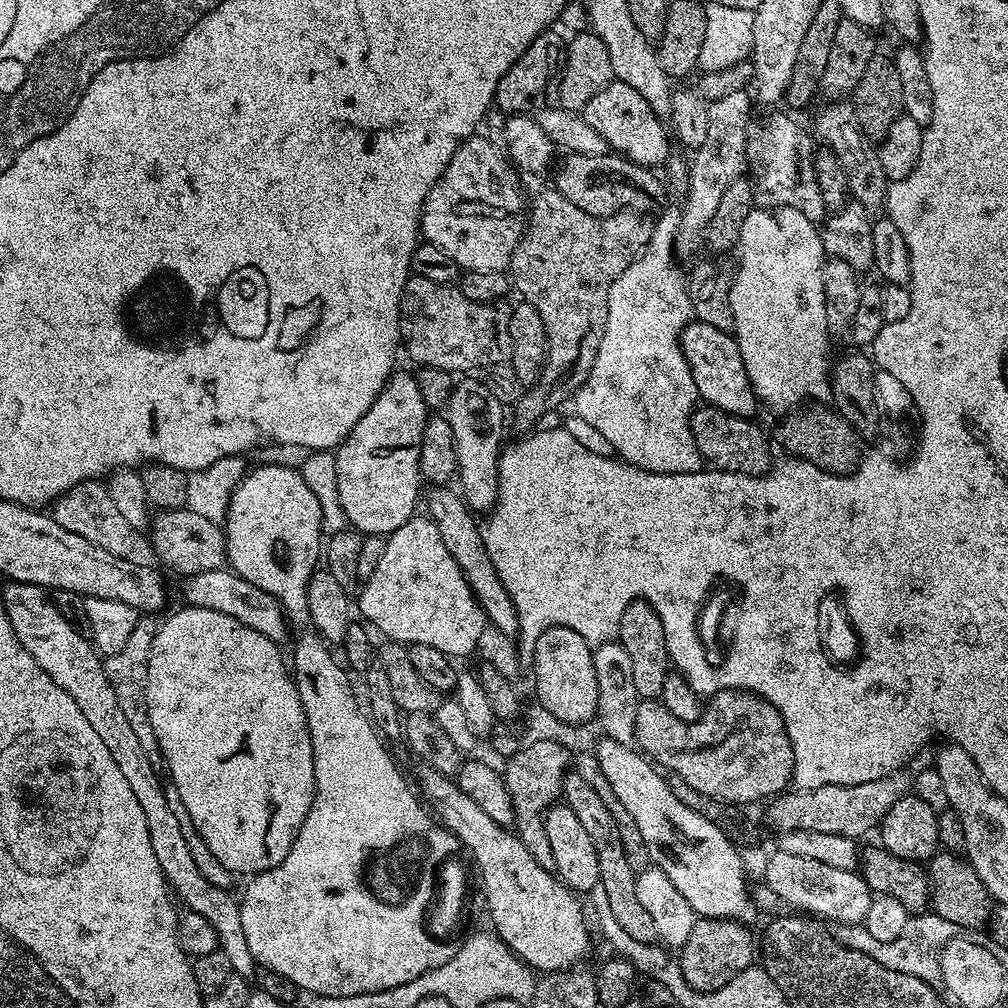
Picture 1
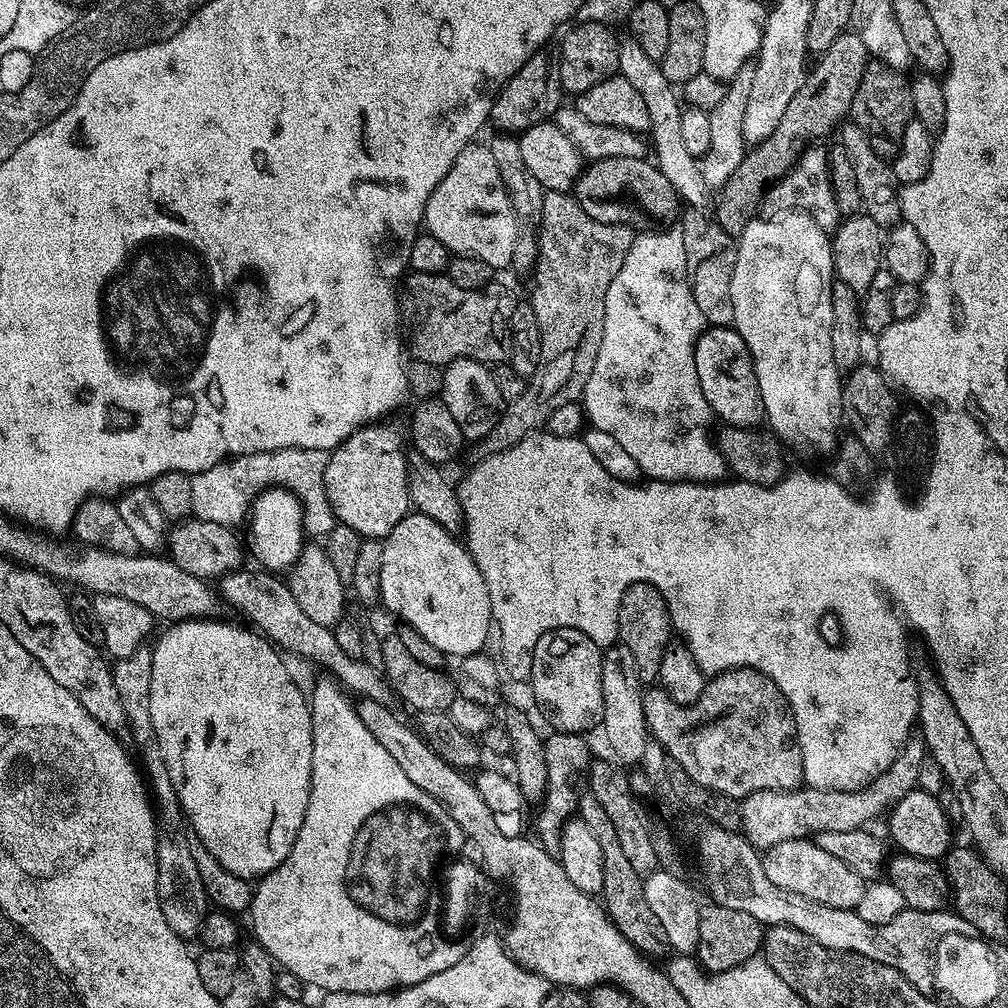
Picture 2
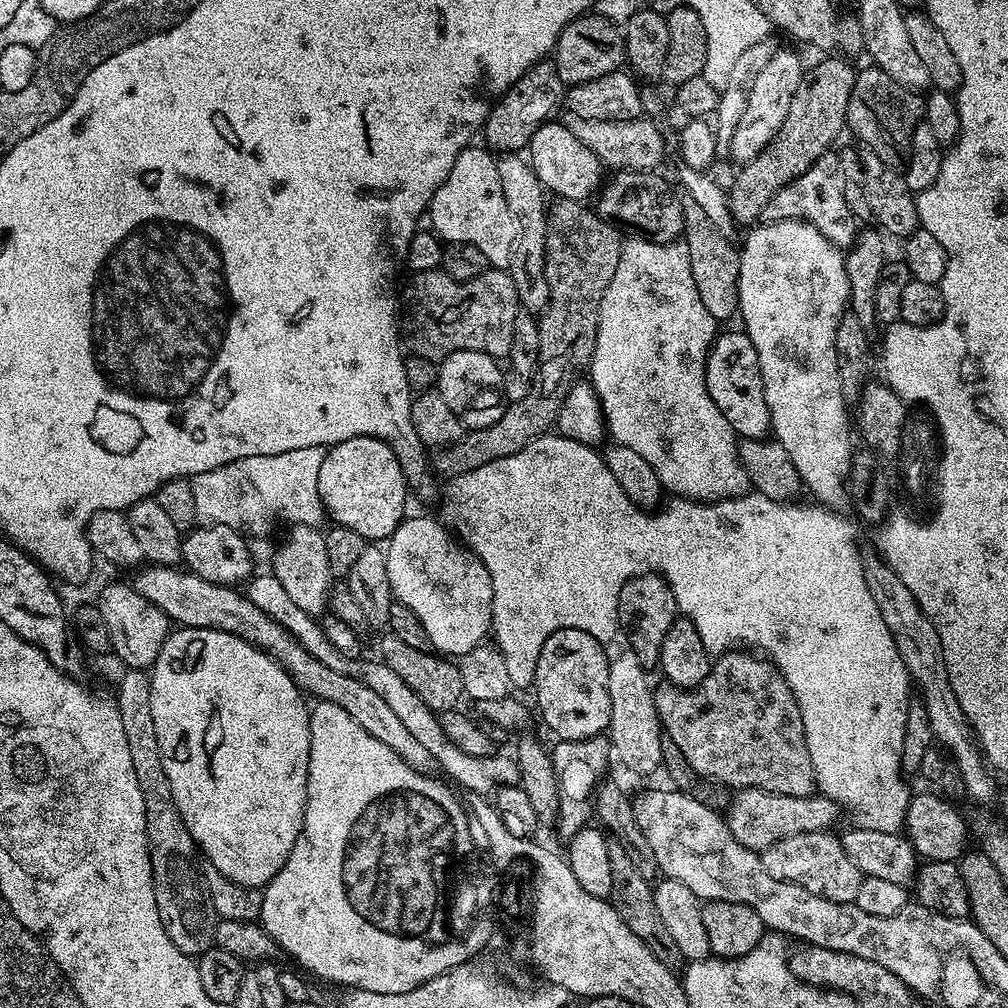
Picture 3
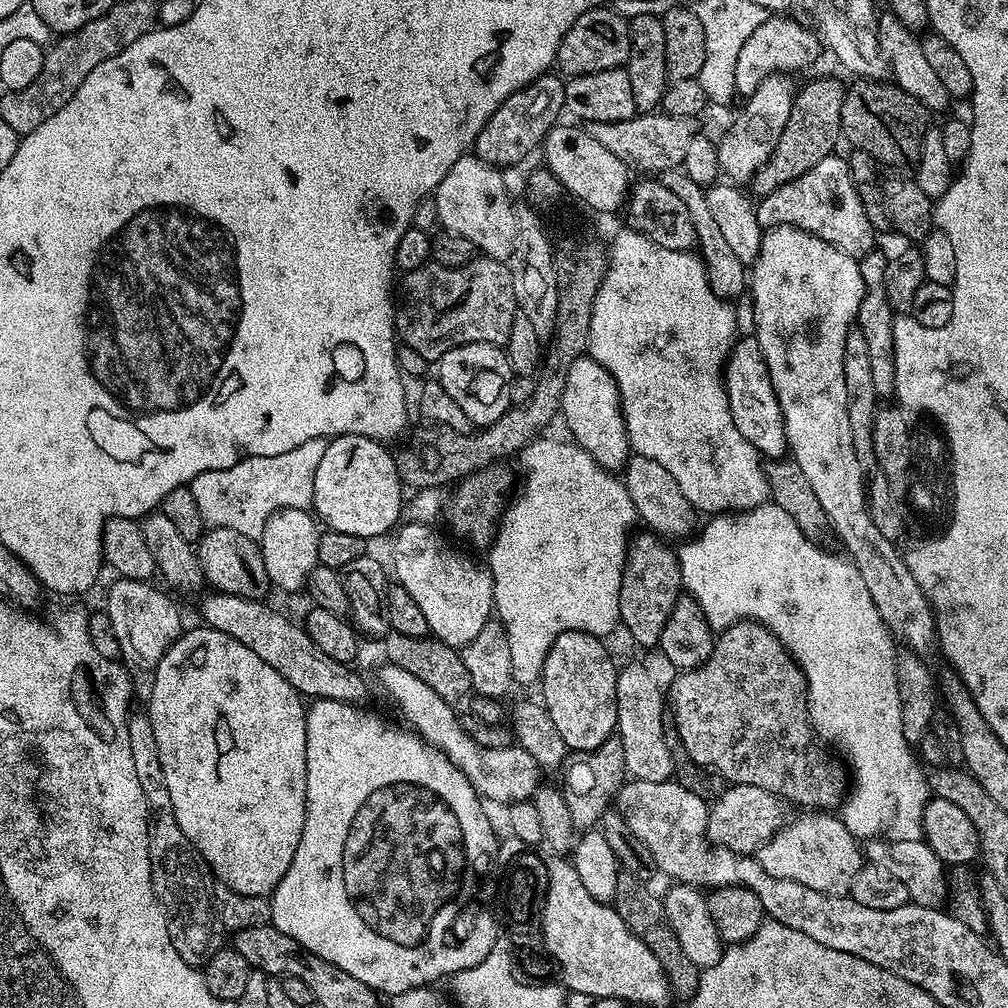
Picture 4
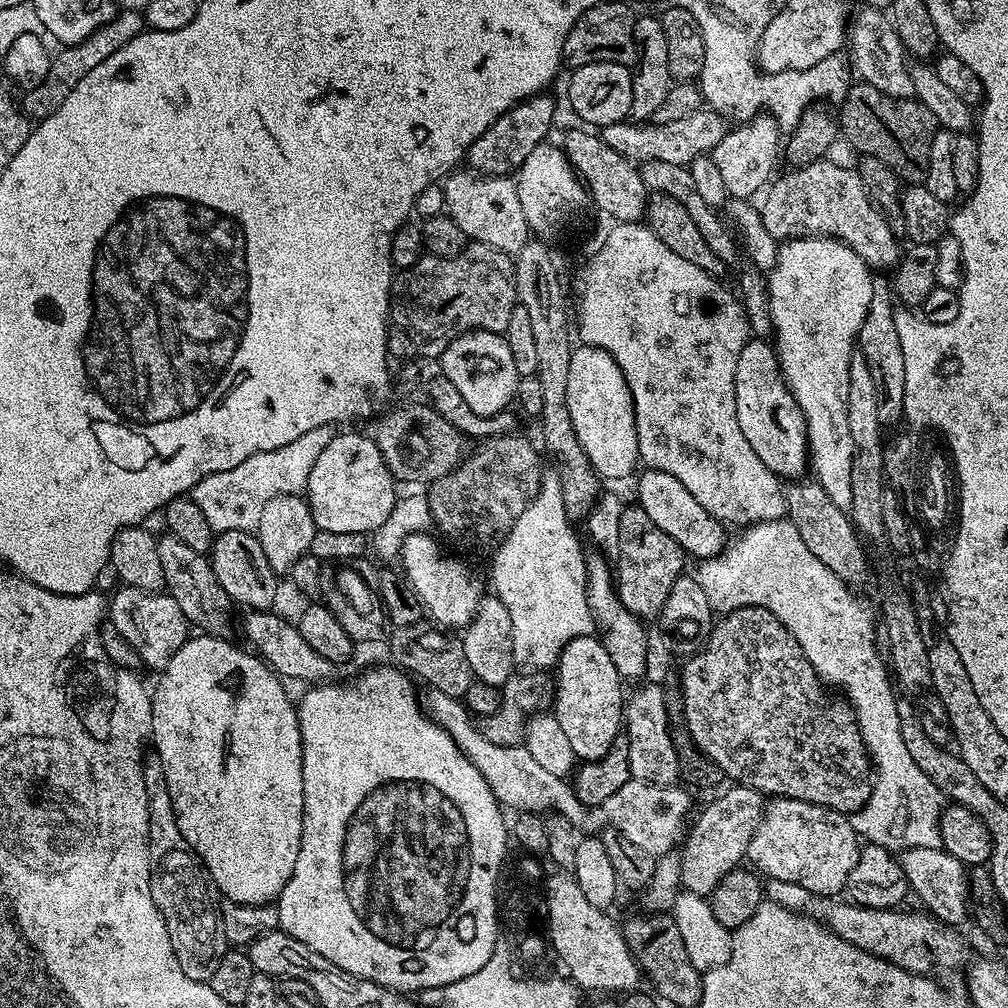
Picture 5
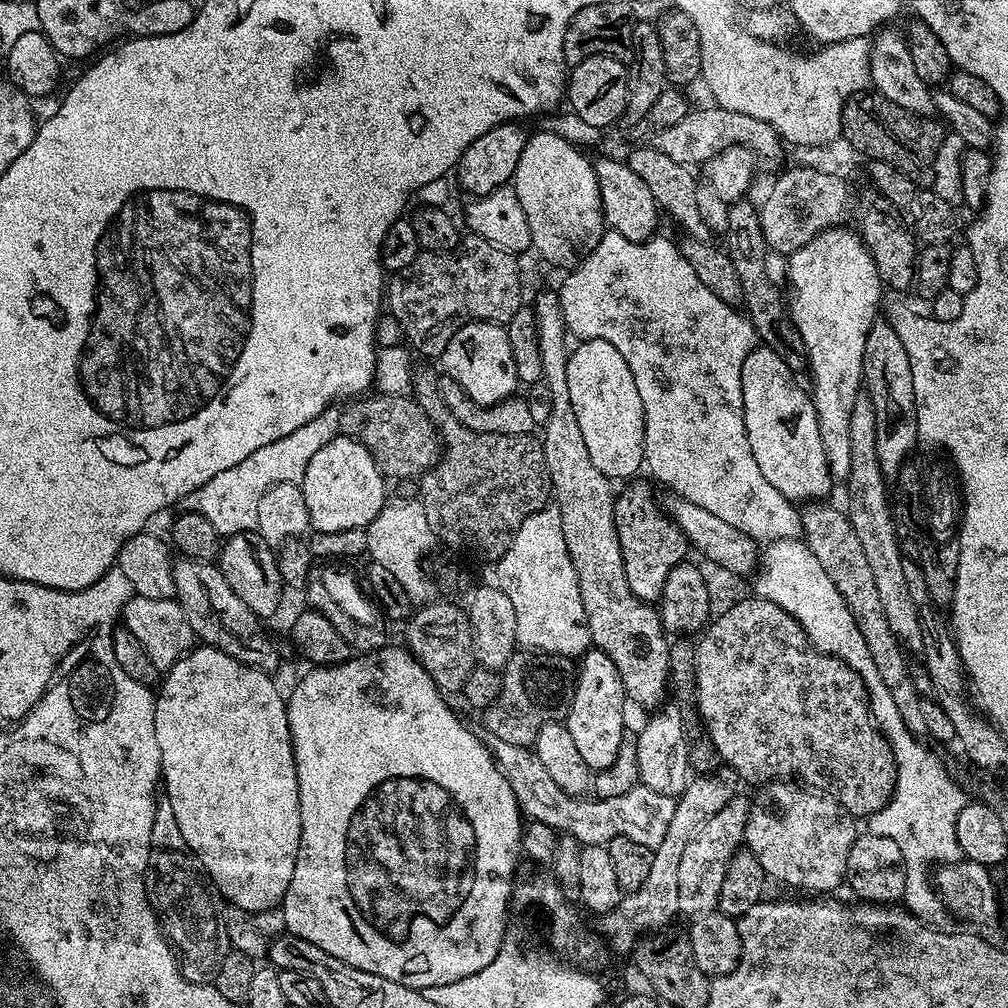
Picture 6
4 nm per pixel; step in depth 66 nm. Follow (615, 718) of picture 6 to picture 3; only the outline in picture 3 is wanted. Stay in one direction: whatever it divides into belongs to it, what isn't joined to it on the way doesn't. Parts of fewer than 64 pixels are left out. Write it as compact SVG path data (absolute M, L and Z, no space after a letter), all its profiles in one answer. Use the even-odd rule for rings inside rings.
M559 628L546 638L542 654L538 654L534 693L536 704L540 707L540 716L544 724L556 735L557 741L589 740L607 733L610 722L610 690L608 689L609 653L604 653L605 645L599 640L590 638L586 630Z

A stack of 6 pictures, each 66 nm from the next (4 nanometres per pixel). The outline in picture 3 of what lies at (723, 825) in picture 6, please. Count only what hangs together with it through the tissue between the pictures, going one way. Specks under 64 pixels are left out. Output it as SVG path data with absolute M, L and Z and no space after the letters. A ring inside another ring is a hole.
M741 788L731 797L726 809L726 819L730 834L739 844L753 850L772 848L787 836L797 836L807 832L827 832L833 826L842 809L829 798L813 794L810 796L787 796L774 794L761 788Z

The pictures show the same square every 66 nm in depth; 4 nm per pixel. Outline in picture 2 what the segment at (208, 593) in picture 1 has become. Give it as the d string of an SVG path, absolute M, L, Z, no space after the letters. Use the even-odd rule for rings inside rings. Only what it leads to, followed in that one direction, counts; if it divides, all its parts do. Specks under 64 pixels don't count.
M263 570L244 571L230 572L220 577L218 581L218 595L227 607L229 604L234 611L241 612L249 620L245 621L264 639L271 640L281 653L293 652L294 655L301 656L304 660L313 660L314 663L321 664L322 667L333 672L330 674L337 681L340 679L339 683L349 693L357 692L357 697L366 700L386 702L389 699L390 689L381 669L370 666L364 659L350 658L350 654L346 654L342 646L338 646L332 628L318 626L318 622L310 619L302 610L302 606L294 602L294 594L283 579Z

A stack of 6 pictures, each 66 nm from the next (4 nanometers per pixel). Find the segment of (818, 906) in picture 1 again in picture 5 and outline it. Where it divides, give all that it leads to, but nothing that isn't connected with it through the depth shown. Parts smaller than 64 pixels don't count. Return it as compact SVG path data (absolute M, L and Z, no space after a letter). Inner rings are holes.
M777 796L767 801L764 818L750 842L746 860L757 873L765 877L794 882L816 896L835 897L836 892L843 893L847 889L850 870L854 870L854 862L858 862L861 847L861 841L852 829L851 819L845 813L836 812L821 804L802 802L798 798Z

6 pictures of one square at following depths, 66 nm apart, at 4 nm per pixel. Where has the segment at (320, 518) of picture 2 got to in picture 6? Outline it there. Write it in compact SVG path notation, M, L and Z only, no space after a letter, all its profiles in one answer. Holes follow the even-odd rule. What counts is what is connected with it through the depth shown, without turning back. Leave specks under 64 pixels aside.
M339 407L327 408L318 414L318 418L306 422L306 426L298 426L294 434L278 438L278 442L262 446L262 450L254 450L250 458L244 459L238 466L230 466L230 470L222 470L222 474L214 474L206 486L191 492L186 497L187 503L192 503L189 505L212 523L221 538L253 531L258 522L258 502L262 502L262 494L266 494L272 484L278 484L281 480L295 481L306 474L310 458L314 458L314 454L318 454L326 442L341 435L340 414Z

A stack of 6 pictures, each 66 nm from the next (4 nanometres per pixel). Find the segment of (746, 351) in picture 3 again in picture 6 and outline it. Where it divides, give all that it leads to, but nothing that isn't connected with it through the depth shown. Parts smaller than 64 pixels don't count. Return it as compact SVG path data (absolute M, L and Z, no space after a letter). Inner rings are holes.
M757 346L750 354L746 354L746 362L742 362L742 402L744 403L744 421L746 422L746 438L750 438L750 450L754 453L754 462L758 462L758 470L762 470L762 478L778 490L786 499L793 502L820 502L825 499L828 487L834 484L834 477L828 471L828 459L822 446L822 434L818 426L816 405L811 395L799 384L797 373L782 362L774 350Z

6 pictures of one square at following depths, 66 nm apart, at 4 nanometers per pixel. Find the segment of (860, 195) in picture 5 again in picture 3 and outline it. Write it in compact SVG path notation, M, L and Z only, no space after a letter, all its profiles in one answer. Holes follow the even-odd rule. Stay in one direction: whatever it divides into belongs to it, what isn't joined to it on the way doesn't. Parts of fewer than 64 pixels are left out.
M826 151L822 154L822 158L814 162L814 166L810 166L810 170L806 170L806 174L794 178L794 182L778 190L778 194L774 194L770 202L766 202L763 219L768 222L804 220L810 226L814 226L818 234L825 236L837 248L847 250L856 241L858 225L852 217L852 208L844 197L844 191L846 191L846 185L840 174L840 157L835 151Z

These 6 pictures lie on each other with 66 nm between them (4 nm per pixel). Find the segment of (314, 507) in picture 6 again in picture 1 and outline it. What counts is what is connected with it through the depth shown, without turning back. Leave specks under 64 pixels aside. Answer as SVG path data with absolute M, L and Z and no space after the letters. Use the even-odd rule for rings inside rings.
M396 370L370 410L358 418L350 434L335 449L338 498L355 531L387 538L417 511L416 499L422 496L420 443L429 419L430 410L418 390L415 375Z

